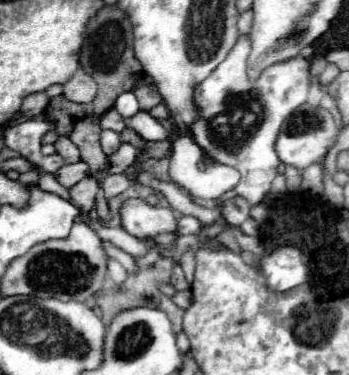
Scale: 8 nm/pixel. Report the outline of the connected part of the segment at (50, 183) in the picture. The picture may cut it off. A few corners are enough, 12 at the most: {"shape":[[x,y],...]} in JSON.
{"shape":[[36,168],[40,190],[56,194],[74,204],[68,190],[52,174]]}

